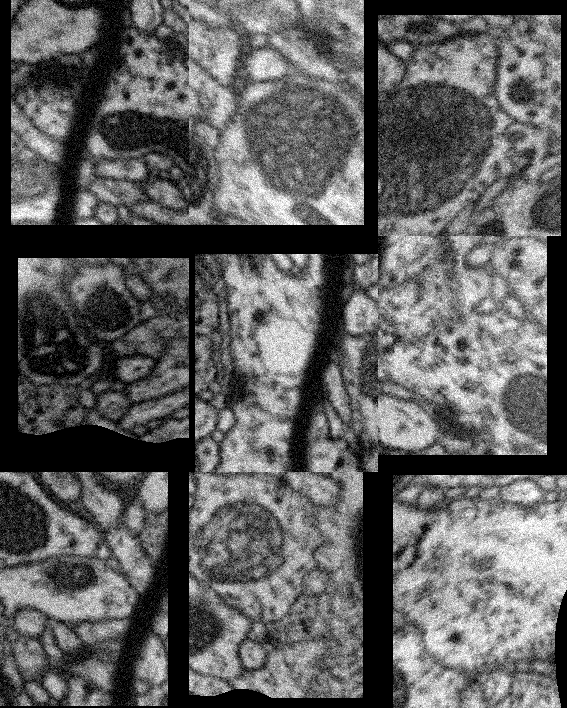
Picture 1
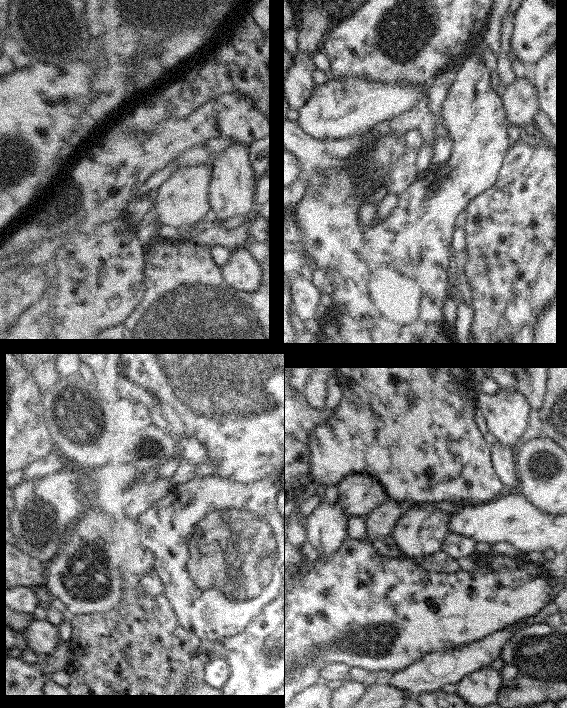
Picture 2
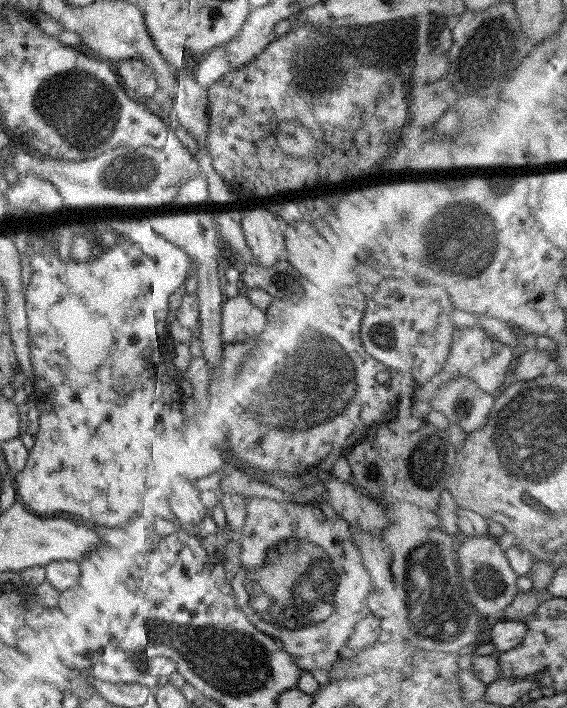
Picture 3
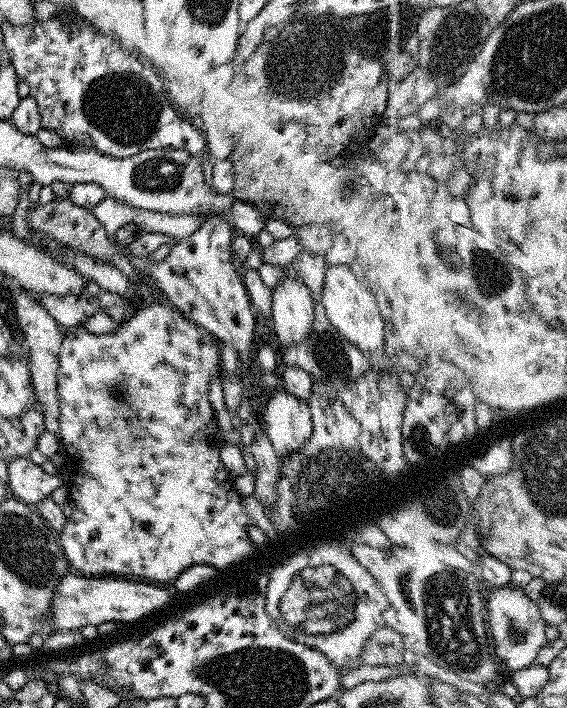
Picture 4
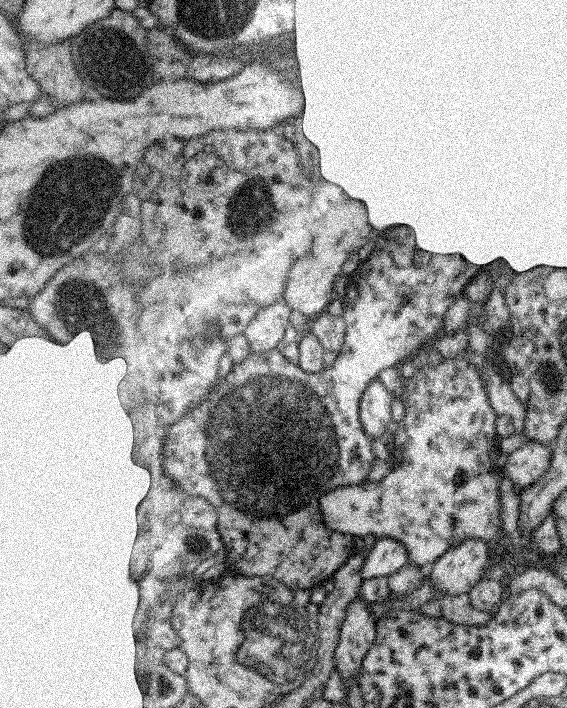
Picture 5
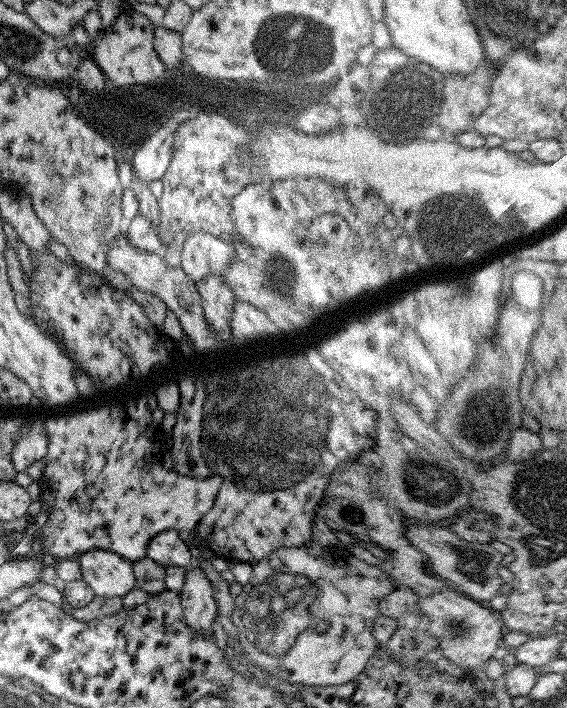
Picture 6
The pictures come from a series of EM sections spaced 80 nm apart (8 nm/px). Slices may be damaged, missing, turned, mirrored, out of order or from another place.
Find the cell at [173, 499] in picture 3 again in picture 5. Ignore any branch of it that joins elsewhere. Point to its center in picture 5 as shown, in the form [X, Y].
[359, 633]

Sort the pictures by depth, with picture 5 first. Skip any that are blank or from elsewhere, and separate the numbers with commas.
5, 6, 2, 1, 3, 4

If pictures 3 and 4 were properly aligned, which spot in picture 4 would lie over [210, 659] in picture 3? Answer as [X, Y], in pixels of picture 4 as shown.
[242, 687]

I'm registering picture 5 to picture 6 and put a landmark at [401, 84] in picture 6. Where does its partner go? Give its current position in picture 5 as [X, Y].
[112, 45]

